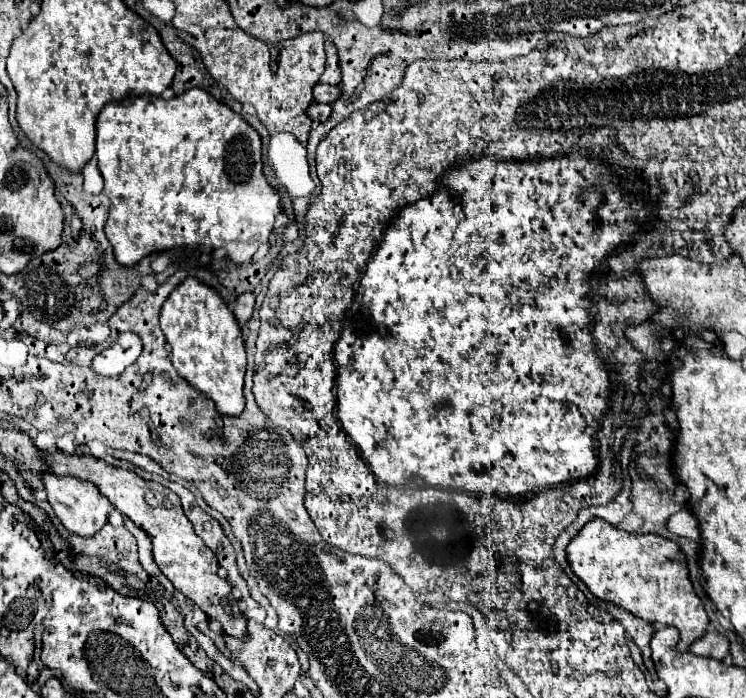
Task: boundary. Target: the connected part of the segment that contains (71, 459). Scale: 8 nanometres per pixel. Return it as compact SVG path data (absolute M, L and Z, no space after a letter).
M44 453L44 459L52 473L72 475L80 481L90 481L98 491L128 519L132 519L140 529L144 529L152 541L152 555L160 571L172 581L172 585L192 599L210 619L222 625L226 635L246 639L246 617L232 595L232 583L218 577L216 555L204 545L204 541L194 533L190 521L184 517L180 499L176 493L160 483L146 481L132 471L110 467L92 455L68 455L68 453Z

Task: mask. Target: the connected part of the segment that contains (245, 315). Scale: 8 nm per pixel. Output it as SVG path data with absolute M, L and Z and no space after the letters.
M246 291L246 293L242 293L242 295L236 297L236 301L234 301L234 315L236 315L236 319L238 319L240 325L244 325L246 321L250 321L252 309L254 309L254 295L250 291Z

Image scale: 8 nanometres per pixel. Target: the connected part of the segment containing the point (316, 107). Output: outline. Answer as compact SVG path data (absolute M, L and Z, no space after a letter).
M312 103L312 105L310 105L310 111L308 111L308 115L310 115L310 119L314 119L316 123L320 123L320 121L326 121L326 119L330 117L330 111L332 111L332 107L330 107L330 105Z

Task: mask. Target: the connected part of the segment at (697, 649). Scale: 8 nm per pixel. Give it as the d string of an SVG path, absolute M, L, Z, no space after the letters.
M708 631L704 637L694 641L690 651L696 655L704 655L704 657L724 659L730 653L730 641L728 641L728 637L716 633L716 631Z

